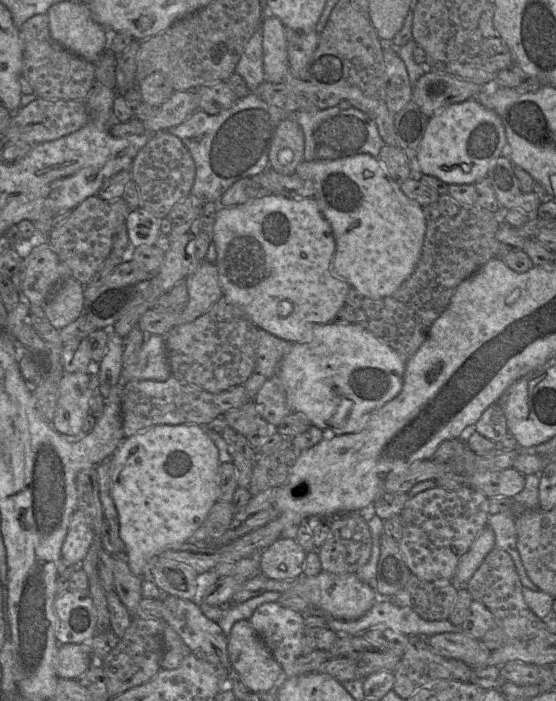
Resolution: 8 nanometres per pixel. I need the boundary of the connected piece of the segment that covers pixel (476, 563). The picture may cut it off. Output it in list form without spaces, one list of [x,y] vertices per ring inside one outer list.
[[[487,525],[469,550],[460,558],[456,573],[453,578],[454,584],[465,587],[476,570],[480,567],[485,557],[495,548],[495,534]]]

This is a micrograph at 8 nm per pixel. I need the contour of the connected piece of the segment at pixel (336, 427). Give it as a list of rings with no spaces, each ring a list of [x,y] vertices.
[[[315,324],[311,326],[313,340],[293,343],[282,359],[276,375],[280,378],[293,412],[302,414],[311,425],[330,429],[336,435],[362,431],[372,415],[394,399],[402,390],[406,361],[368,330],[356,324]]]

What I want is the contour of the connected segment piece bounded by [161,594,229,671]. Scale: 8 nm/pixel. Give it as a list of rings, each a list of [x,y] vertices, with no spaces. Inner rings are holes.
[[[170,594],[163,595],[161,600],[161,619],[179,634],[190,652],[200,660],[222,665],[227,671],[229,666],[228,641],[221,627],[208,619],[200,606],[193,601]]]

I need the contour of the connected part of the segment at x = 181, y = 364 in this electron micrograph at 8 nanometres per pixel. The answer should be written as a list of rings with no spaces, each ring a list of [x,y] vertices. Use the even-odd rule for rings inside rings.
[[[222,296],[206,313],[192,322],[176,325],[165,336],[171,376],[182,383],[210,393],[219,393],[233,386],[243,385],[252,374],[256,364],[258,329],[239,307]]]

